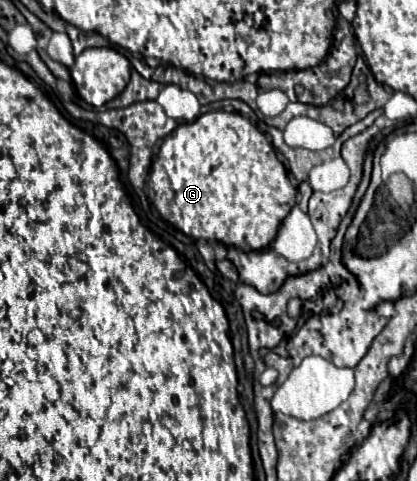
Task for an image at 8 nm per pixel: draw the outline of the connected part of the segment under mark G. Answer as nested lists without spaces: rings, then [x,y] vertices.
[[[227,111],[203,113],[197,121],[179,125],[165,137],[147,181],[147,197],[165,221],[193,239],[219,241],[225,247],[237,247],[245,253],[263,251],[277,237],[279,225],[297,205],[293,187],[271,141],[243,115]]]

